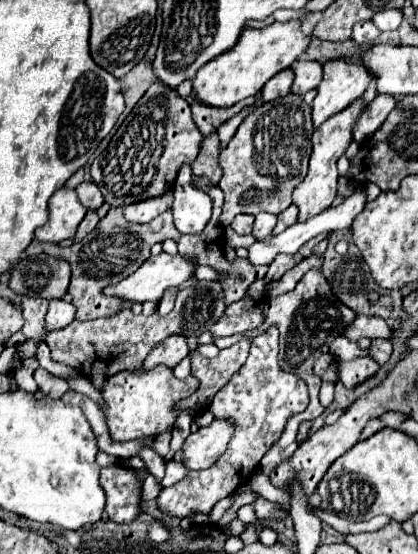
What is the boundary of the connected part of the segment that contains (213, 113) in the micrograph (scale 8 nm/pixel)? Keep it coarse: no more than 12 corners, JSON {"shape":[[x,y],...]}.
{"shape":[[254,97],[236,103],[230,109],[206,107],[190,99],[194,123],[208,135],[242,107],[252,105]]}

